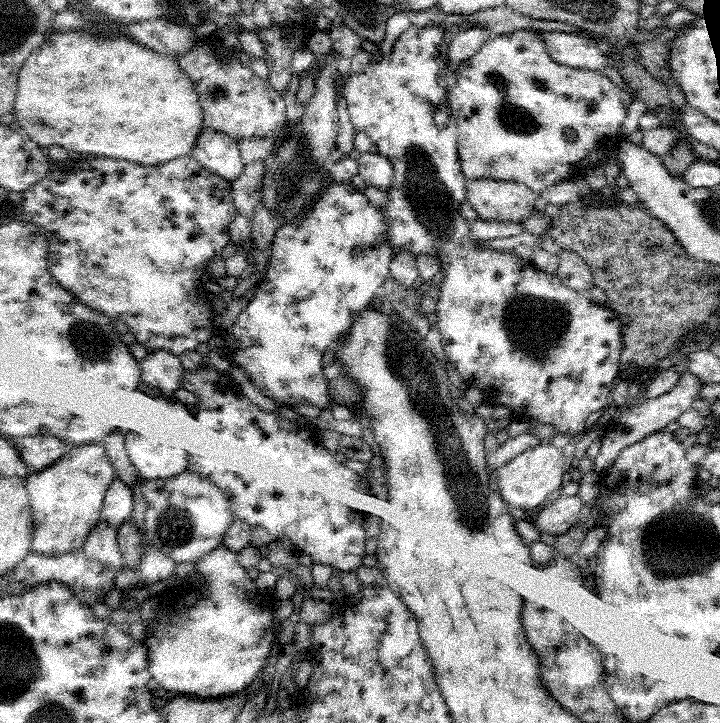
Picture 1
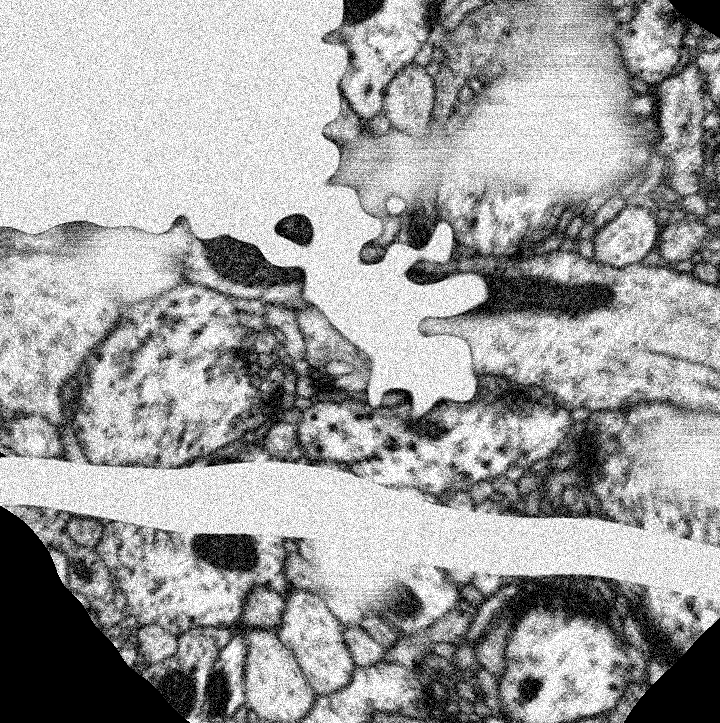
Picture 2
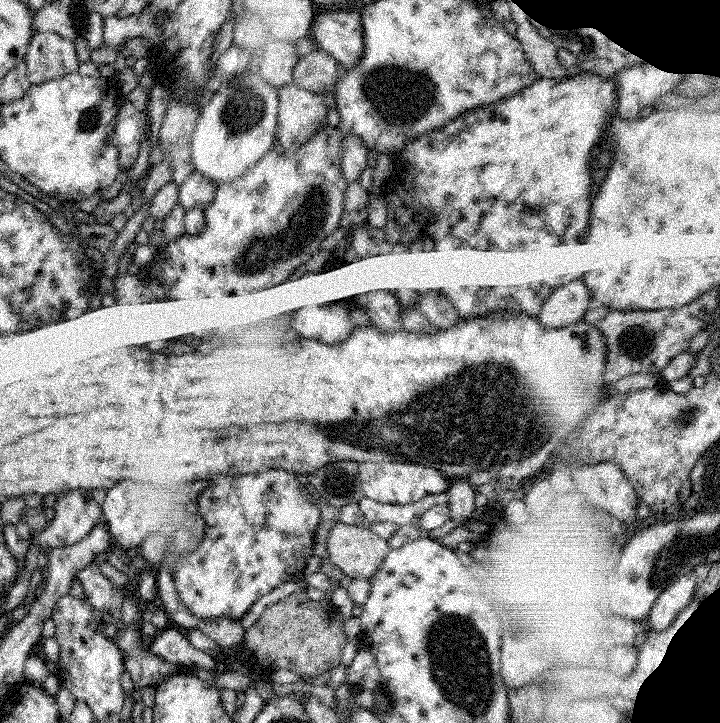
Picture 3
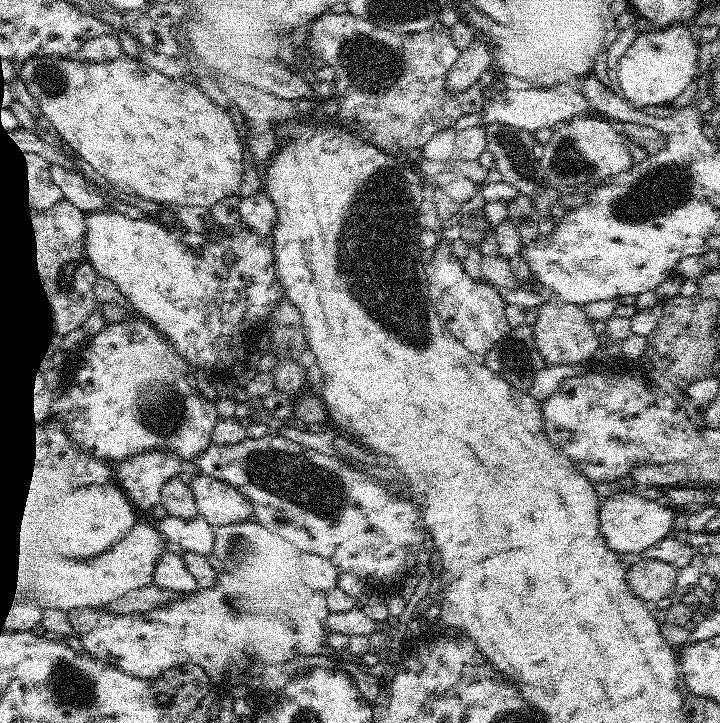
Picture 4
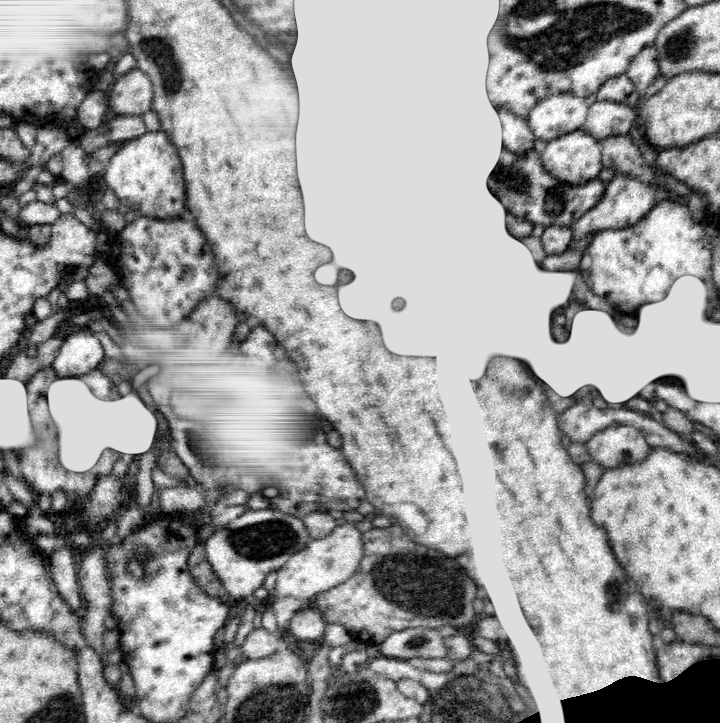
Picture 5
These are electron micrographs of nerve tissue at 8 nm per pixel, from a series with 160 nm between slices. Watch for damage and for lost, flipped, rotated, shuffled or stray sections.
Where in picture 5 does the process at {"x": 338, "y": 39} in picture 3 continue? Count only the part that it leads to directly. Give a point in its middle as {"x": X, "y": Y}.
{"x": 622, "y": 203}

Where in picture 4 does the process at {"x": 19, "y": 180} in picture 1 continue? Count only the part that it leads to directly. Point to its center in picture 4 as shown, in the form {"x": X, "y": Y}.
{"x": 75, "y": 187}

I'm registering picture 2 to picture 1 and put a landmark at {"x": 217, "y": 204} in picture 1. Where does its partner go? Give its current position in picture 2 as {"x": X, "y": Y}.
{"x": 205, "y": 309}

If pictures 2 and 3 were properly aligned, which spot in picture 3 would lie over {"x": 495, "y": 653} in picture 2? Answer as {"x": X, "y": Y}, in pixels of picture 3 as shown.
{"x": 138, "y": 130}

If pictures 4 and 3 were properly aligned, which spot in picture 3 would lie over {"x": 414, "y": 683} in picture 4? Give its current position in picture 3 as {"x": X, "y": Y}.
{"x": 61, "y": 255}

